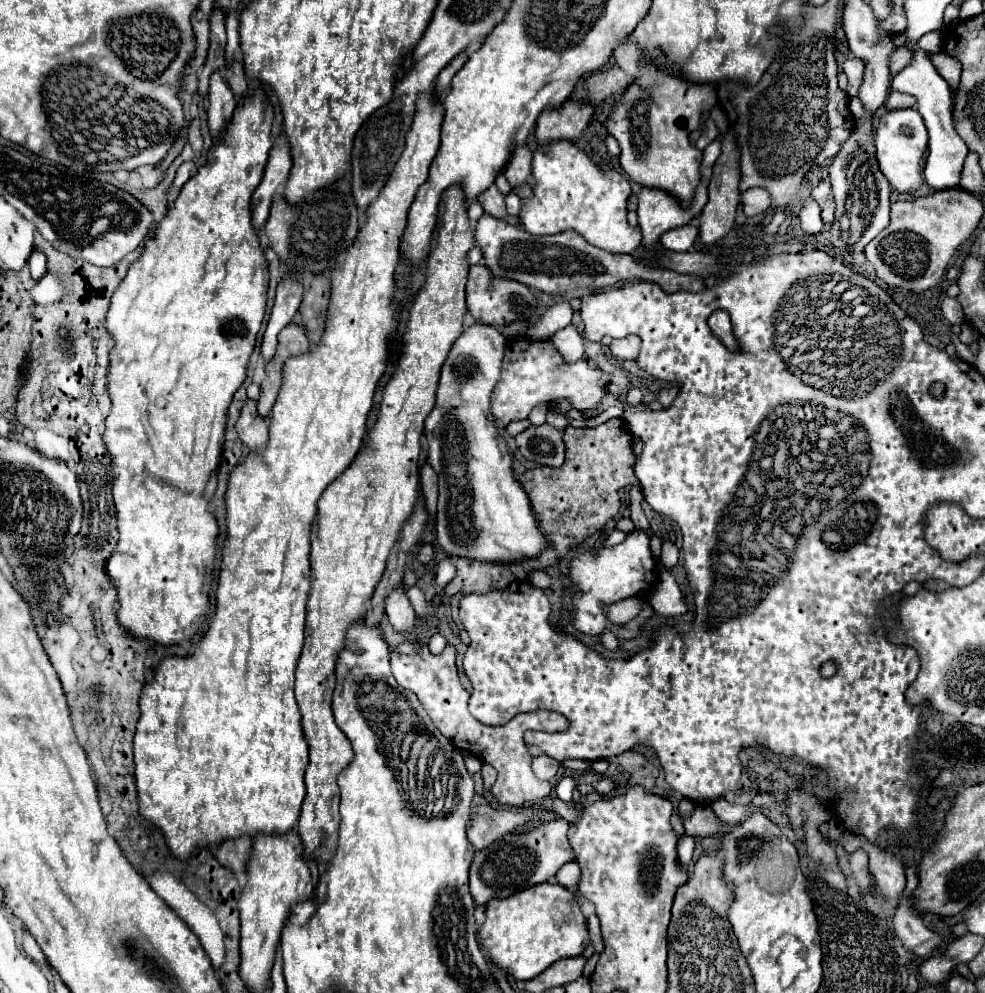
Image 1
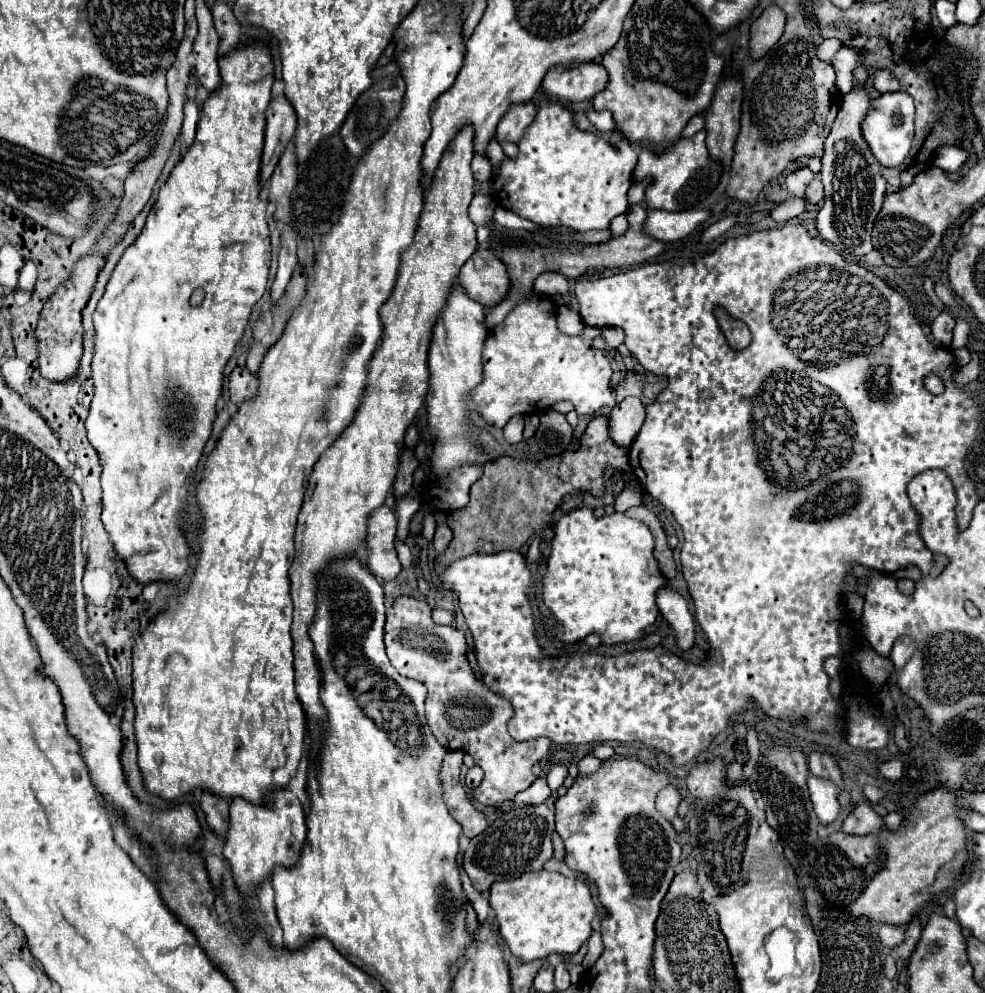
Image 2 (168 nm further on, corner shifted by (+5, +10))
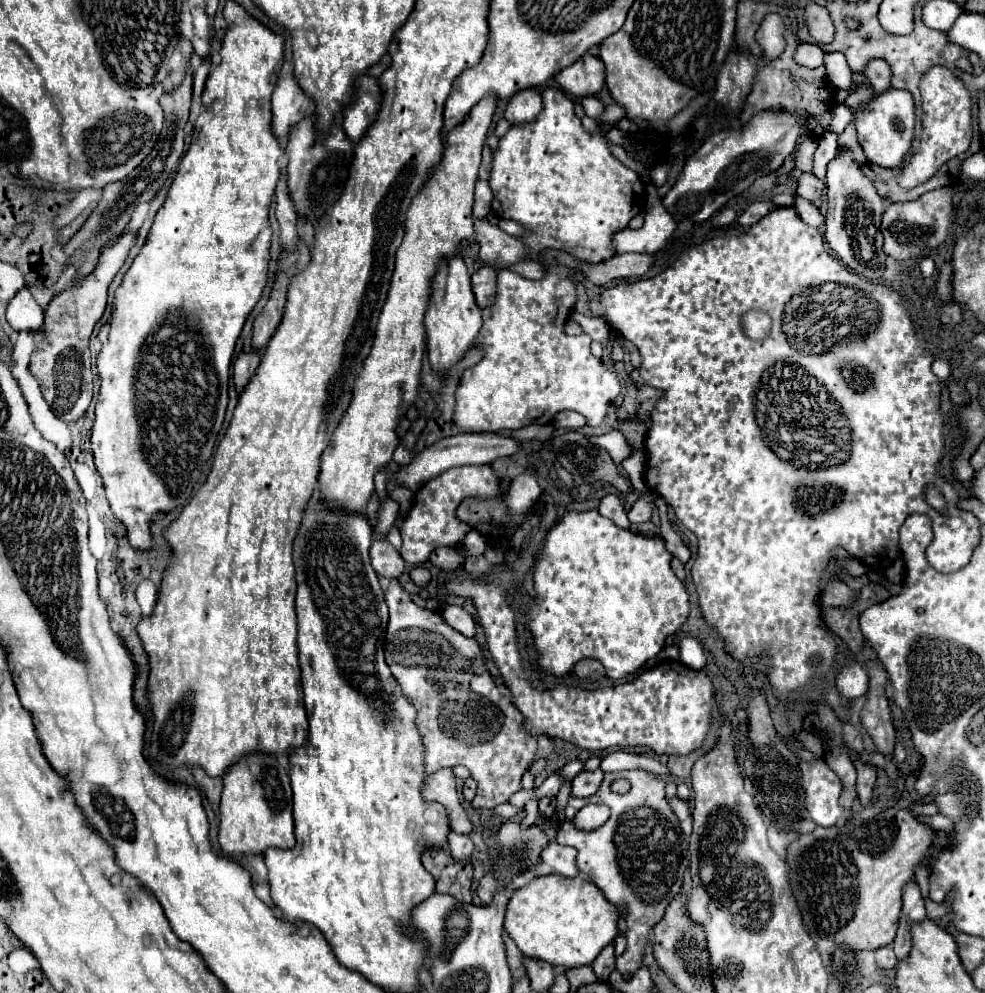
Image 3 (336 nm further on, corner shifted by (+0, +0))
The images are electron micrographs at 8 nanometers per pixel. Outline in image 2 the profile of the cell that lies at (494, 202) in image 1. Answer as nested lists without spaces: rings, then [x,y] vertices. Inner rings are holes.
[[[475,155],[471,167],[473,167],[473,175],[479,183],[483,183],[491,177],[491,163],[489,163],[487,155]]]

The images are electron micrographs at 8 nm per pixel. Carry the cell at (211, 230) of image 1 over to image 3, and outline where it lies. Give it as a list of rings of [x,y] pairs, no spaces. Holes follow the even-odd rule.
[[[234,1],[226,3],[224,15],[226,15],[226,21],[230,23],[230,27],[226,31],[226,37],[224,37],[222,49],[220,49],[222,61],[208,75],[206,89],[202,93],[202,111],[200,111],[200,117],[196,121],[192,143],[190,143],[184,159],[180,161],[178,173],[176,173],[176,177],[174,177],[174,181],[168,189],[168,197],[166,197],[164,205],[158,209],[158,213],[154,217],[154,223],[152,223],[152,229],[148,233],[146,245],[136,255],[134,263],[130,265],[130,269],[126,271],[126,275],[122,279],[122,285],[114,293],[112,317],[98,333],[98,339],[102,341],[102,351],[96,359],[96,367],[98,367],[98,375],[100,375],[102,383],[100,383],[100,393],[98,393],[98,403],[96,403],[96,419],[94,419],[90,441],[92,441],[96,469],[100,471],[102,479],[104,479],[104,489],[106,489],[110,509],[112,509],[114,517],[126,527],[126,537],[128,537],[132,549],[136,549],[136,551],[146,551],[146,549],[152,547],[150,527],[154,523],[154,517],[160,515],[160,513],[168,513],[176,507],[176,493],[172,493],[168,485],[176,485],[176,491],[192,491],[194,483],[198,481],[198,475],[202,473],[204,463],[212,457],[214,445],[216,445],[222,421],[224,421],[224,411],[226,411],[226,405],[228,405],[228,379],[230,379],[230,361],[232,361],[232,355],[234,355],[234,347],[236,347],[236,341],[240,337],[240,331],[242,331],[250,311],[260,301],[262,291],[264,291],[266,281],[268,281],[270,239],[272,239],[272,231],[270,231],[270,223],[268,223],[268,209],[270,209],[274,189],[276,189],[276,181],[278,181],[278,175],[280,175],[276,161],[284,153],[282,147],[278,145],[276,137],[272,135],[272,129],[270,129],[270,119],[272,119],[270,117],[272,115],[270,97],[272,97],[272,91],[276,87],[280,67],[282,67],[282,61],[284,61],[284,39],[280,35],[274,35],[264,25],[260,25],[254,17],[250,17]]]

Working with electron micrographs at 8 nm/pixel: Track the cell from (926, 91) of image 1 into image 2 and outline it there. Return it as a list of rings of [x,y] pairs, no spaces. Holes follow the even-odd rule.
[[[939,147],[935,151],[933,165],[947,173],[953,173],[967,161],[967,157],[969,157],[969,151],[965,147]]]

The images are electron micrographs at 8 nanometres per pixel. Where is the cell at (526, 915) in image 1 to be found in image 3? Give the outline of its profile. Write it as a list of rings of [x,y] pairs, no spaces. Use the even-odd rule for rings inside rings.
[[[544,875],[544,877],[532,879],[528,885],[514,891],[506,907],[504,929],[526,957],[542,959],[542,961],[548,961],[550,965],[582,967],[582,965],[590,965],[596,959],[596,955],[608,943],[614,941],[618,933],[618,919],[620,919],[620,913],[614,911],[612,903],[606,901],[606,897],[590,879],[580,875],[572,879],[566,879],[562,875]]]

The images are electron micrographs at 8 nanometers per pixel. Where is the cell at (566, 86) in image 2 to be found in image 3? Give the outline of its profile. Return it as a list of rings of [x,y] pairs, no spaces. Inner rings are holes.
[[[590,53],[584,57],[584,61],[576,61],[576,65],[562,69],[556,75],[556,81],[568,95],[574,95],[578,99],[598,95],[606,85],[606,67],[598,57]]]

